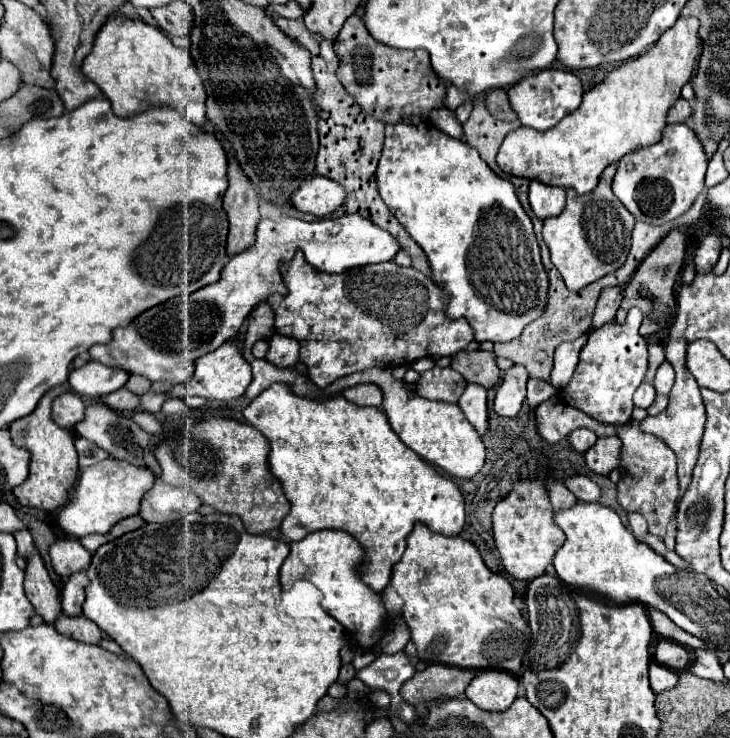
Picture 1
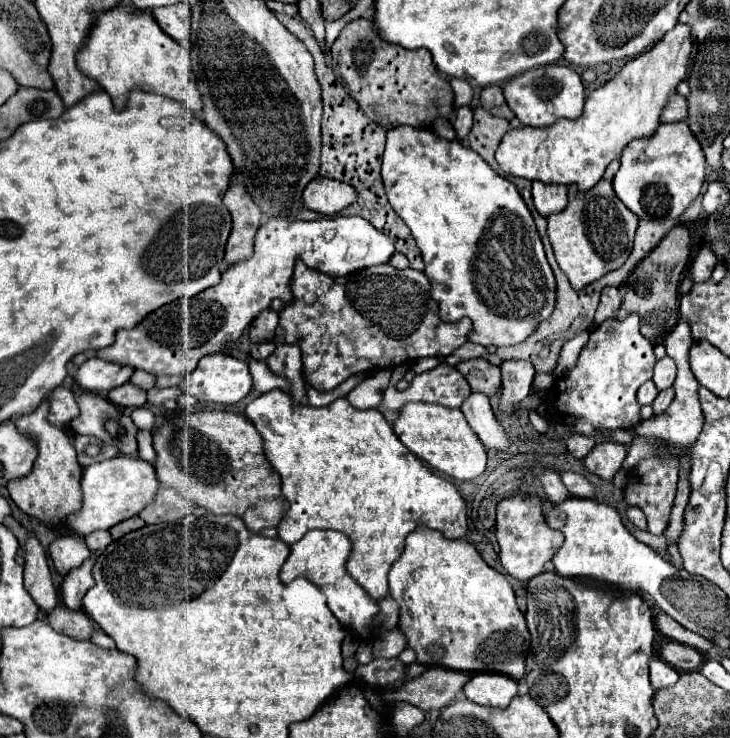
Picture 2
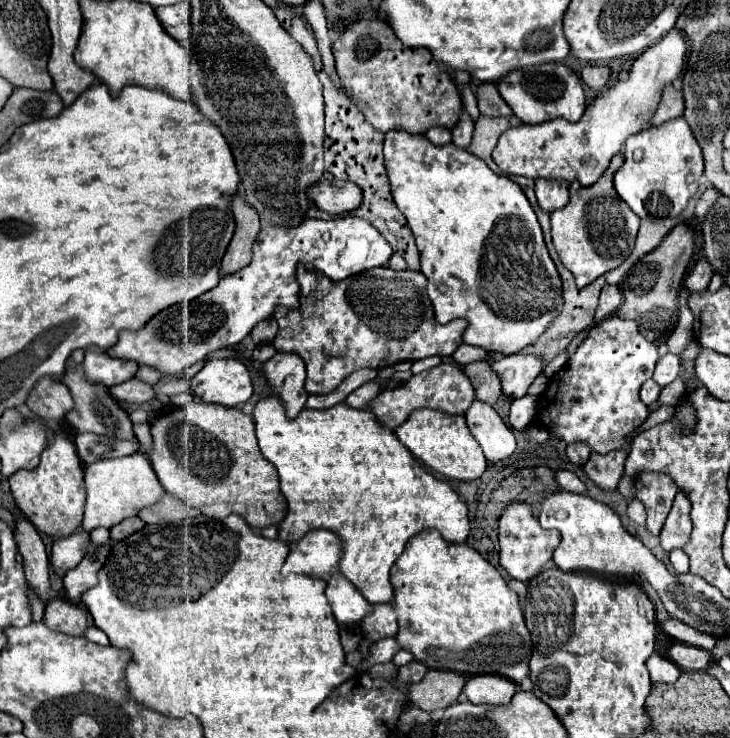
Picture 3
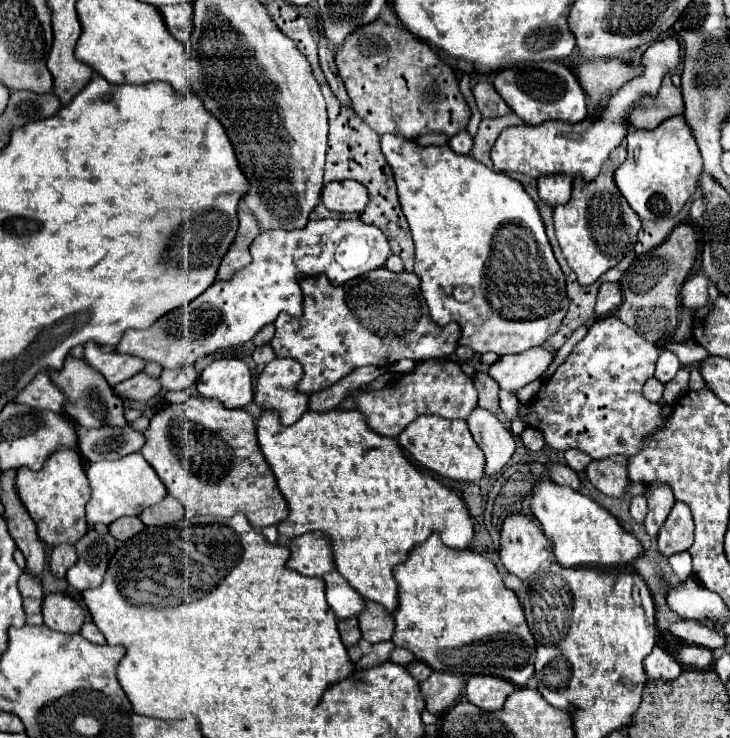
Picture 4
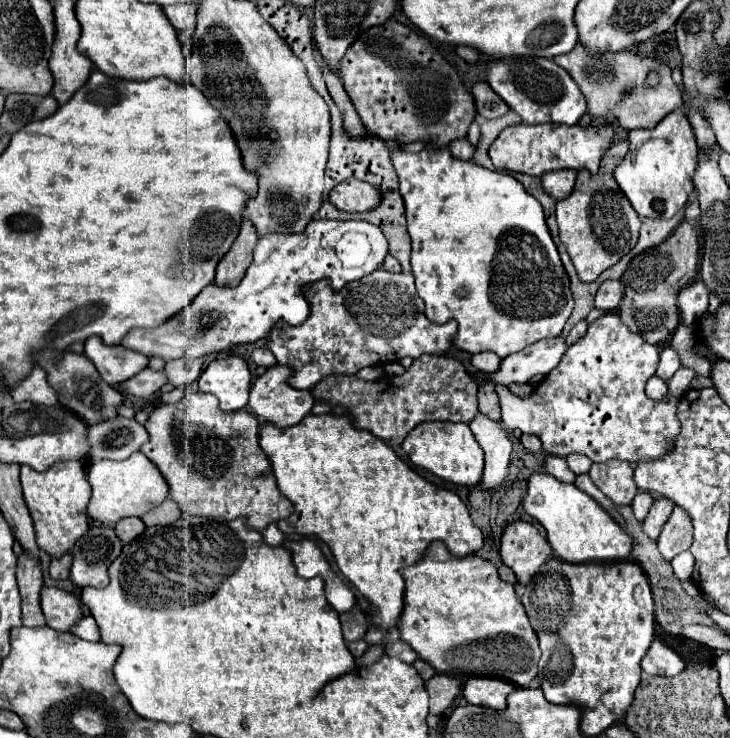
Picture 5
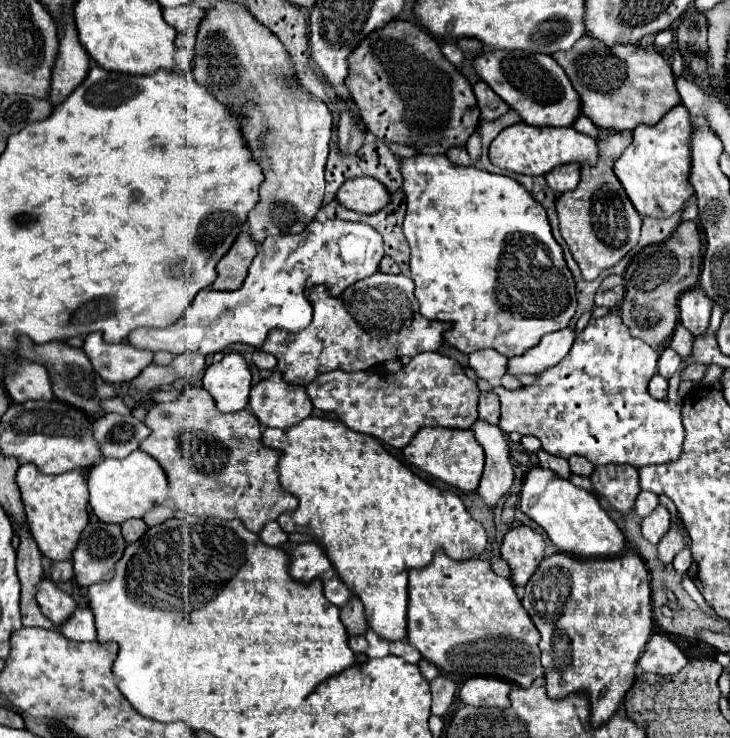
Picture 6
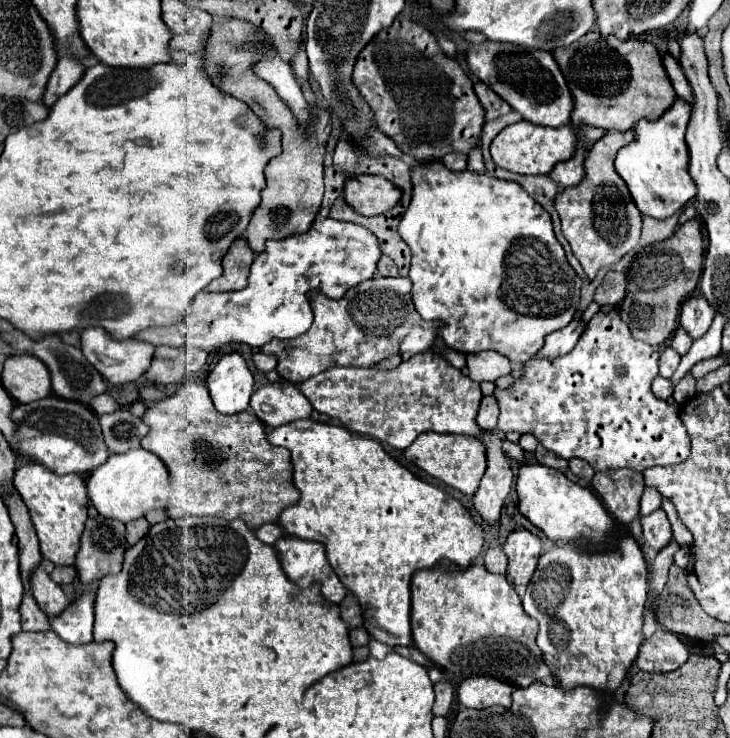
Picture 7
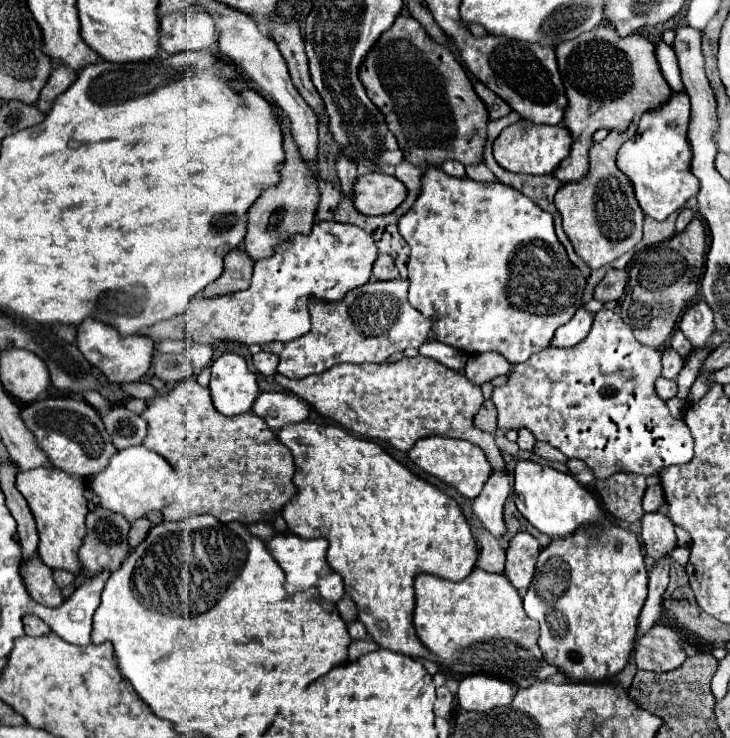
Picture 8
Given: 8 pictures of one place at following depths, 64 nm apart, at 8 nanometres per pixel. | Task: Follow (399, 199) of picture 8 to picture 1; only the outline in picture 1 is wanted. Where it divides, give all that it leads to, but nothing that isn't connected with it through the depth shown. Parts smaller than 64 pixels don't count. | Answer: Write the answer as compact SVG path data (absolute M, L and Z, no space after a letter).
M310 176L302 182L300 190L294 194L292 200L300 212L322 218L336 212L346 202L346 190L330 178Z

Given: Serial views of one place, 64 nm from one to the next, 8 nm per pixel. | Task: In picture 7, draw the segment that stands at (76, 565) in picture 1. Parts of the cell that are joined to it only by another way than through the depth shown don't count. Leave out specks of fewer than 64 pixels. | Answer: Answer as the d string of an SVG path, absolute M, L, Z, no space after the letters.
M56 566L52 572L52 580L56 584L70 584L74 578L76 578L76 570L68 566Z

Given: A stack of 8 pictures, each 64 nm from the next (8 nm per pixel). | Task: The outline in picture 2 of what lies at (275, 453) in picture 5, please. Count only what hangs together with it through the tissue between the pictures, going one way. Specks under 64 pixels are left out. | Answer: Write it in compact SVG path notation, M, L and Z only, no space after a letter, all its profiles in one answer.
M272 390L250 402L246 416L260 432L264 440L264 454L278 470L282 478L282 494L290 502L290 510L286 512L290 522L278 524L280 540L294 544L314 528L330 528L346 534L352 544L346 572L366 590L372 600L380 602L390 594L388 570L400 558L406 536L414 532L418 524L438 530L452 540L464 538L468 530L466 502L456 486L434 474L422 460L408 452L378 410L356 410L346 398L340 398L324 408L292 408L292 398L286 392Z

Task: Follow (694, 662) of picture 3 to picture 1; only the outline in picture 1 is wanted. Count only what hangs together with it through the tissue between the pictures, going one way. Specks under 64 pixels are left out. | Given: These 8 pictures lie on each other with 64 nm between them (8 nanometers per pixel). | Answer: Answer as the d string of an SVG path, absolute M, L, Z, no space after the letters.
M662 640L656 646L656 660L672 670L686 670L688 664L692 664L692 650L686 650L678 642Z

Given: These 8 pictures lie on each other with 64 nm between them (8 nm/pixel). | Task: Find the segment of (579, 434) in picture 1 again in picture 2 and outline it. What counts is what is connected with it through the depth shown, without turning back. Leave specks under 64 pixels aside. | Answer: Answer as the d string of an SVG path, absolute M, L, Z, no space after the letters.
M576 434L576 436L568 436L566 446L568 446L568 452L570 452L574 458L582 460L582 458L584 458L592 448L594 448L594 440Z

